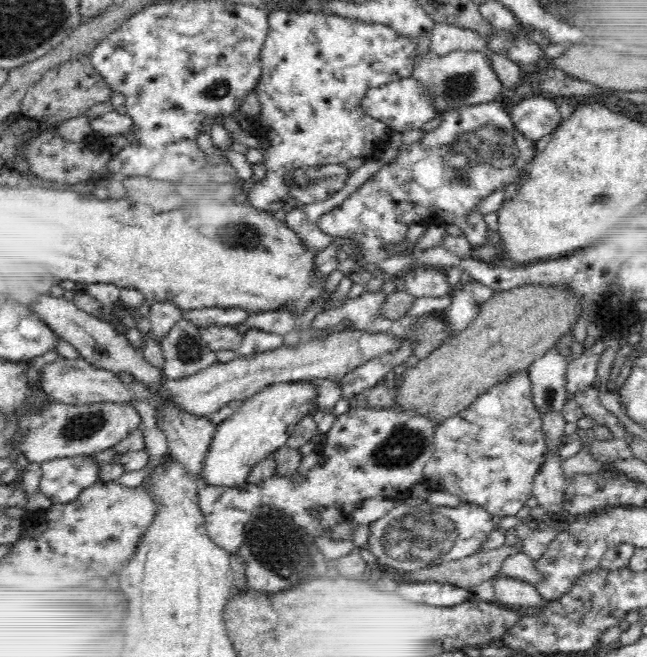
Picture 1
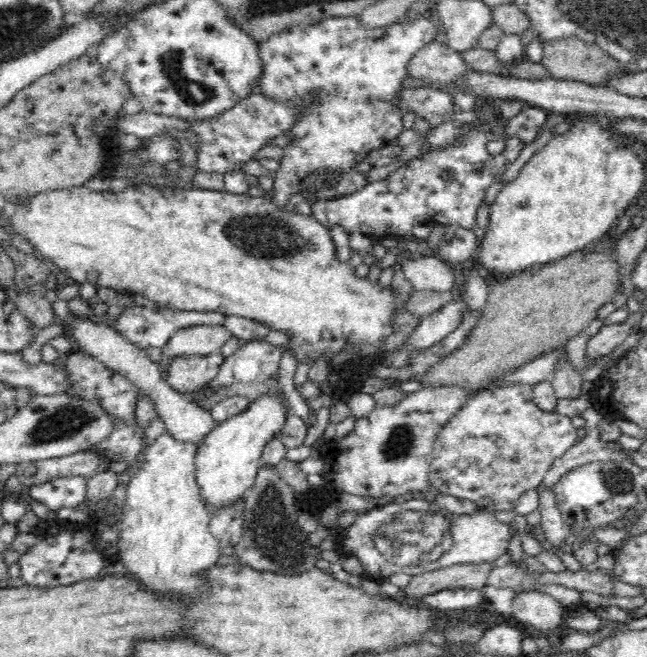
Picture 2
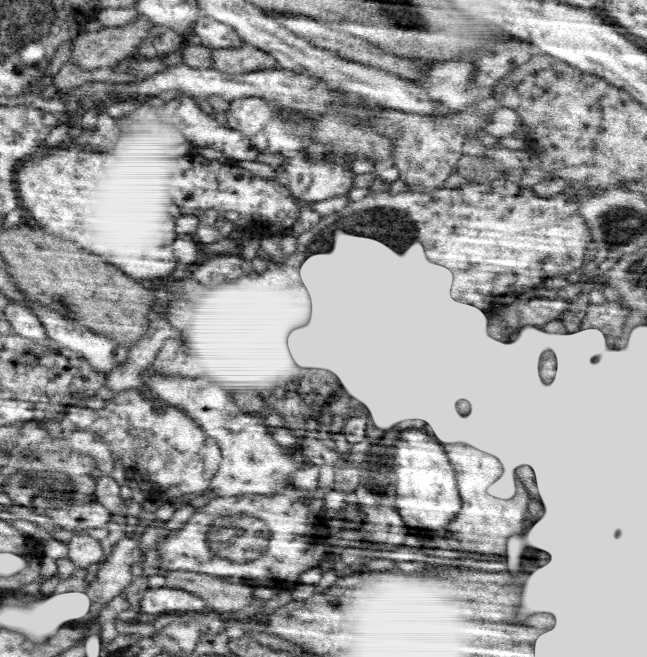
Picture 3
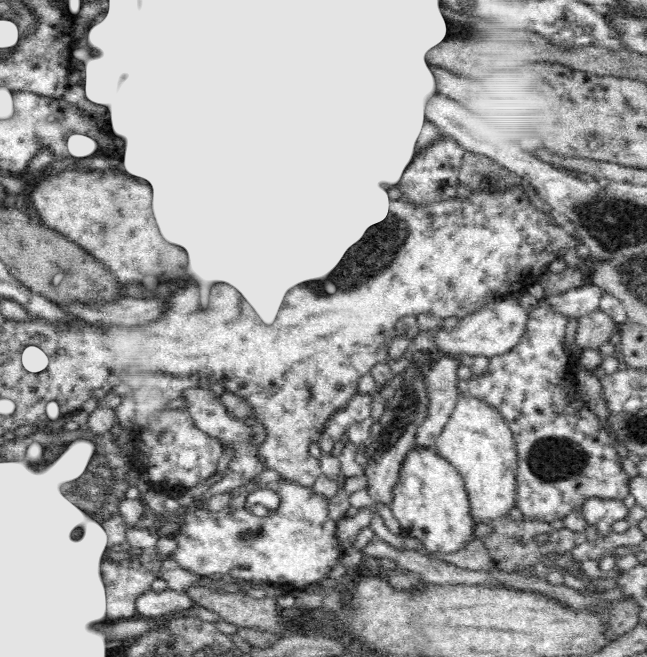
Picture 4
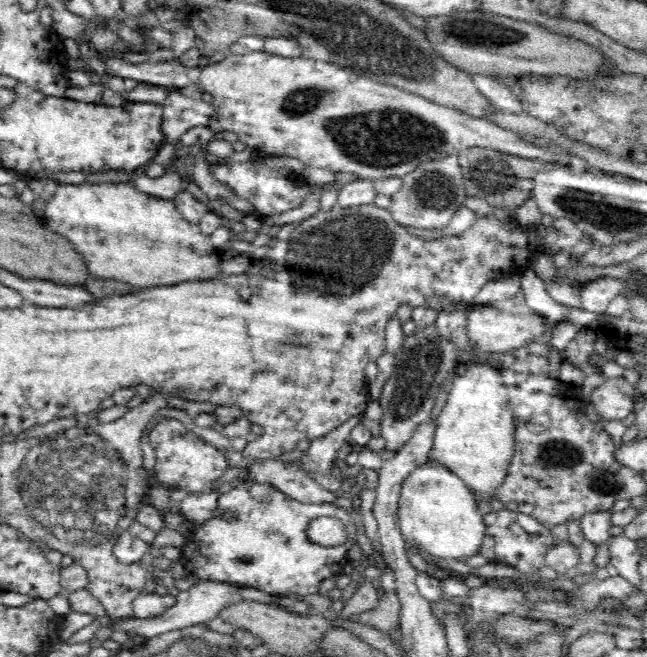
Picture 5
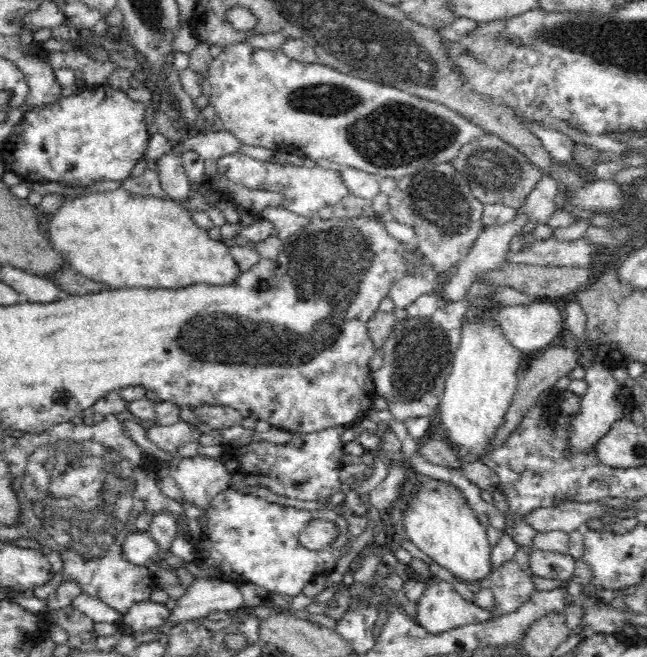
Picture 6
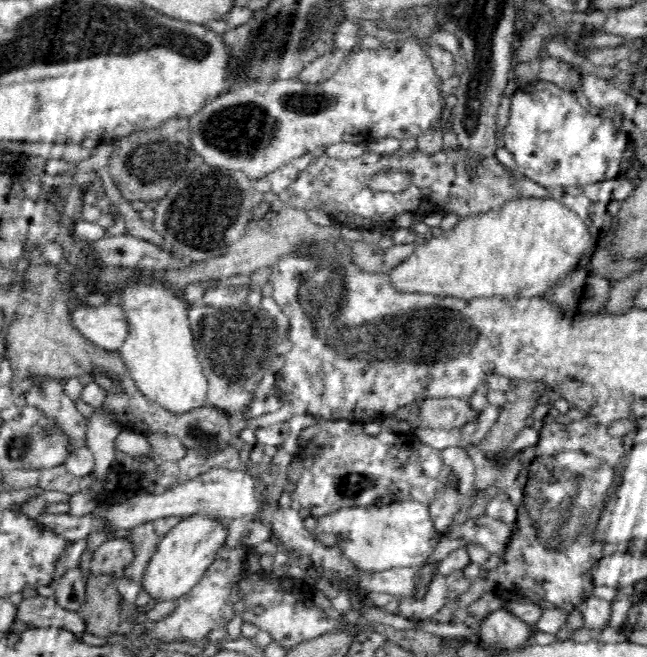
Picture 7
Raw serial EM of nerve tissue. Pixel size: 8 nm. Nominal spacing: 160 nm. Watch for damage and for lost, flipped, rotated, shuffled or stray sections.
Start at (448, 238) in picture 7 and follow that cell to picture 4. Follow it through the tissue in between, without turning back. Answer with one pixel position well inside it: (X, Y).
(122, 222)

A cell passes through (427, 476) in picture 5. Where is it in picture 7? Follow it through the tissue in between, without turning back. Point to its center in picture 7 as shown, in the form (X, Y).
(183, 558)

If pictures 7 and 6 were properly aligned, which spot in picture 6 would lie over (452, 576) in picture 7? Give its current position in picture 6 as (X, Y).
(194, 576)

